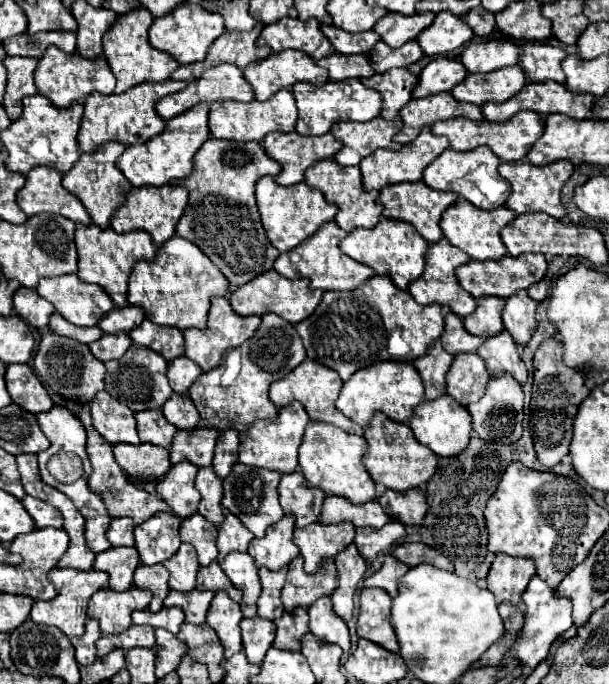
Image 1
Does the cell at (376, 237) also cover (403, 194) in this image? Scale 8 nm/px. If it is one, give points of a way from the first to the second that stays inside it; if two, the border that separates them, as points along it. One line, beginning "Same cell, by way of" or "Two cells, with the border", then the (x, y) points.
Two cells, with the border (382, 217), (387, 218), (387, 220), (396, 220), (412, 224), (415, 227), (415, 230), (417, 230), (417, 232), (419, 232), (419, 234), (430, 245)

